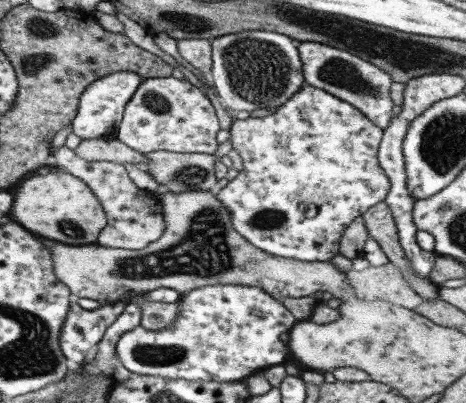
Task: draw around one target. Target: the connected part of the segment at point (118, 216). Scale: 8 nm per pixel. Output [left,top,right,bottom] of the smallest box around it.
[51,145,164,251]

